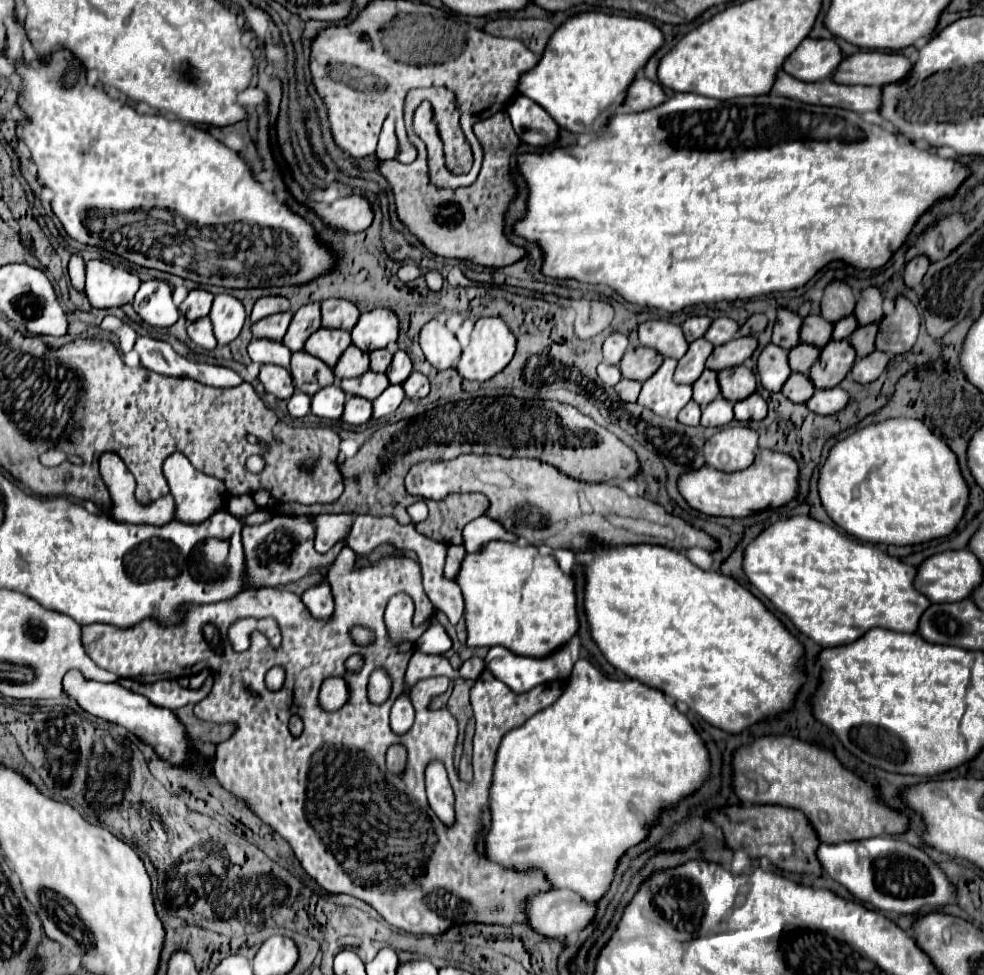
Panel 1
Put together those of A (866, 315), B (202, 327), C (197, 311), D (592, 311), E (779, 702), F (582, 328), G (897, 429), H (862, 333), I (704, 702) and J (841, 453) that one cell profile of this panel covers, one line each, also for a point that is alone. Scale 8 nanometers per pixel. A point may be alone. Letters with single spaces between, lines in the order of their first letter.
A
B
C
D F
E I
G J
H

